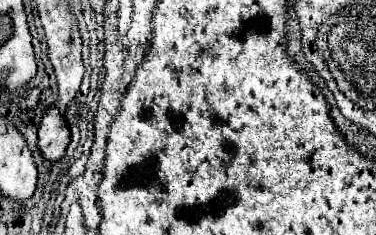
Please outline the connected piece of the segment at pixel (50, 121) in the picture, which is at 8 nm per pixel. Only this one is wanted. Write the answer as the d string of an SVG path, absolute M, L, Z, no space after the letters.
M50 106L48 112L42 116L40 128L38 128L38 148L44 158L50 162L56 162L64 156L64 150L70 142L70 128L64 118L64 114Z

